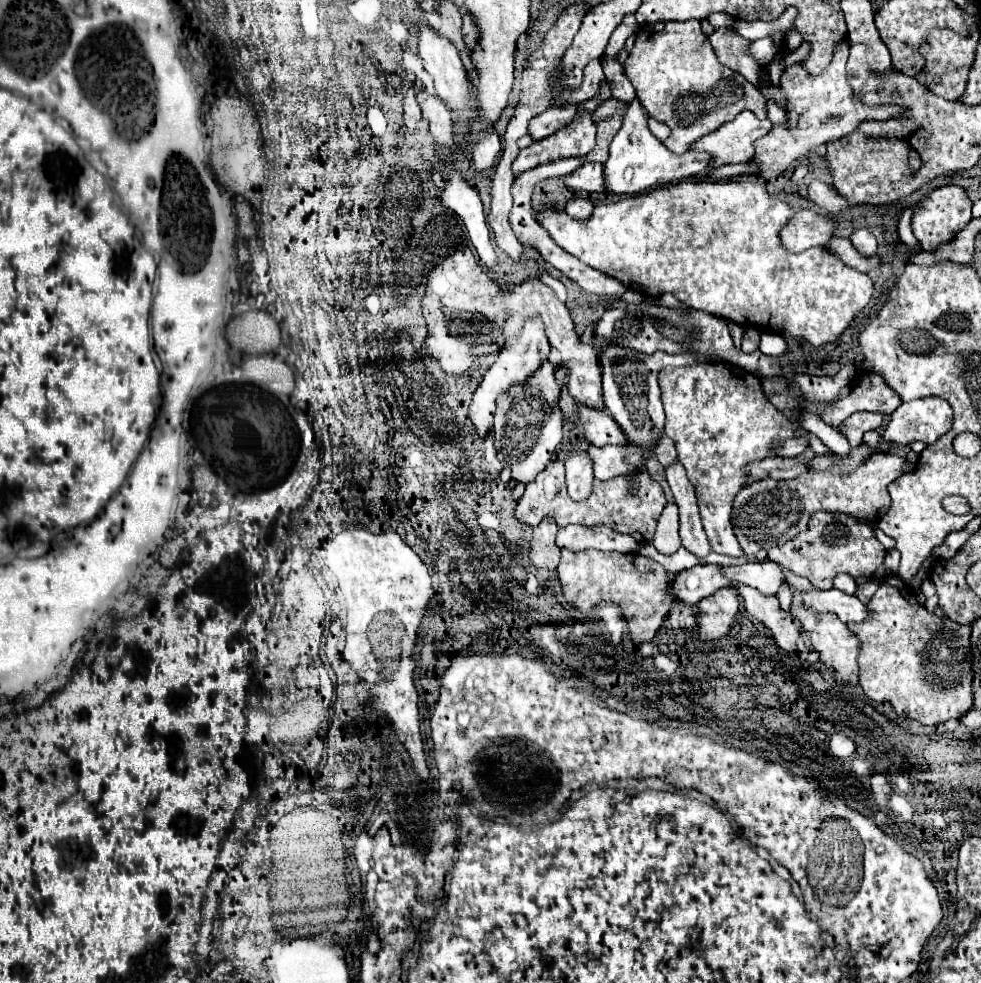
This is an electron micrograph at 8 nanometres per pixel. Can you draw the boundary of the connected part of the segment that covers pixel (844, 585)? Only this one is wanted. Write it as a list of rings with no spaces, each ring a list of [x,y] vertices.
[[[839,574],[833,581],[833,586],[840,591],[853,595],[857,588],[857,583],[848,574]]]

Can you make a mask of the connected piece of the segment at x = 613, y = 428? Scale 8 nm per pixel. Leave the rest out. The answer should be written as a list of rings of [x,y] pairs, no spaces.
[[[577,402],[578,418],[583,424],[583,436],[595,444],[595,446],[605,446],[605,444],[623,444],[627,446],[627,434],[621,430],[621,426],[613,420],[609,410],[590,409]]]

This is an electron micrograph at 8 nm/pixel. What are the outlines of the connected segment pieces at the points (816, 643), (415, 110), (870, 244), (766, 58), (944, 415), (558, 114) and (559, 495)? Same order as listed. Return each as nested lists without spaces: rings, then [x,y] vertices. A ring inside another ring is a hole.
[[[801,590],[793,592],[793,602],[791,602],[791,614],[799,620],[801,624],[801,638],[805,642],[807,648],[817,650],[821,654],[821,660],[825,664],[829,664],[835,670],[835,678],[837,682],[849,682],[853,676],[857,676],[857,636],[853,636],[847,628],[847,624],[843,624],[839,620],[837,614],[815,614],[813,610],[805,608],[805,604],[801,602]]]
[[[409,88],[403,102],[405,110],[405,124],[409,130],[415,130],[415,124],[421,120],[421,108],[417,104],[417,88]]]
[[[867,228],[855,230],[855,232],[849,236],[849,240],[853,242],[853,246],[855,246],[863,256],[873,256],[873,254],[877,253],[877,240]]]
[[[767,36],[767,38],[763,38],[763,40],[751,42],[751,54],[755,56],[755,60],[757,60],[759,64],[767,66],[767,64],[775,58],[775,54],[777,54],[777,50],[775,50],[775,40],[773,40],[771,36]]]
[[[929,396],[903,402],[897,412],[891,414],[891,420],[883,432],[885,442],[911,444],[921,440],[933,444],[941,434],[951,428],[953,412],[947,400]]]
[[[561,106],[561,108],[549,108],[541,116],[535,116],[529,124],[529,134],[537,140],[555,134],[557,130],[565,128],[569,122],[573,122],[579,116],[577,106]]]
[[[553,460],[547,464],[545,470],[541,470],[537,474],[537,478],[533,482],[527,484],[525,494],[521,496],[517,510],[515,510],[515,516],[519,518],[519,522],[537,526],[543,518],[551,516],[551,518],[555,518],[555,522],[559,526],[605,524],[609,528],[615,528],[617,532],[635,536],[639,542],[651,542],[655,526],[657,526],[657,518],[659,518],[661,510],[665,508],[667,500],[665,500],[661,486],[655,480],[651,480],[651,476],[647,472],[641,470],[641,472],[617,476],[611,480],[595,478],[589,498],[583,502],[573,502],[567,494],[567,488],[563,486],[563,470],[565,470],[563,462]],[[635,484],[637,484],[637,488],[635,488]]]

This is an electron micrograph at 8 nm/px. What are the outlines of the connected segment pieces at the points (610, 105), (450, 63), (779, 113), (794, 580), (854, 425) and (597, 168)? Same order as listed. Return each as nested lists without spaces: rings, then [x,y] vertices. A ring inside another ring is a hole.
[[[609,98],[609,100],[605,100],[605,102],[601,102],[593,112],[591,112],[591,120],[595,122],[595,124],[599,124],[601,120],[607,120],[607,118],[611,118],[611,116],[615,116],[615,114],[627,114],[627,108],[629,108],[629,104],[625,104],[625,102],[621,102],[621,100],[615,100],[615,98]]]
[[[423,26],[421,34],[419,34],[419,56],[423,60],[423,68],[433,78],[435,92],[437,92],[435,96],[439,100],[443,100],[443,104],[451,110],[451,118],[453,118],[453,124],[455,124],[457,132],[465,134],[469,130],[469,126],[473,124],[475,116],[477,116],[477,108],[473,104],[473,100],[475,100],[475,96],[471,92],[473,88],[471,88],[471,82],[467,78],[467,72],[465,72],[465,66],[463,66],[463,62],[459,58],[457,48],[447,38],[437,34],[435,30]]]
[[[767,98],[767,110],[769,110],[767,118],[769,118],[773,124],[787,124],[785,112],[783,112],[783,110],[773,102],[773,100],[769,100],[769,98]]]
[[[780,566],[780,567],[787,578],[787,582],[793,587],[798,589],[814,588],[814,586],[806,578],[802,578],[800,576],[795,575],[794,573],[787,570],[783,566]]]
[[[855,412],[853,416],[849,416],[849,420],[845,422],[845,428],[841,428],[841,432],[855,446],[861,446],[863,434],[867,430],[881,428],[881,424],[883,424],[883,414],[879,414],[879,412]]]
[[[585,162],[569,178],[565,178],[565,186],[575,192],[605,192],[603,164]]]

